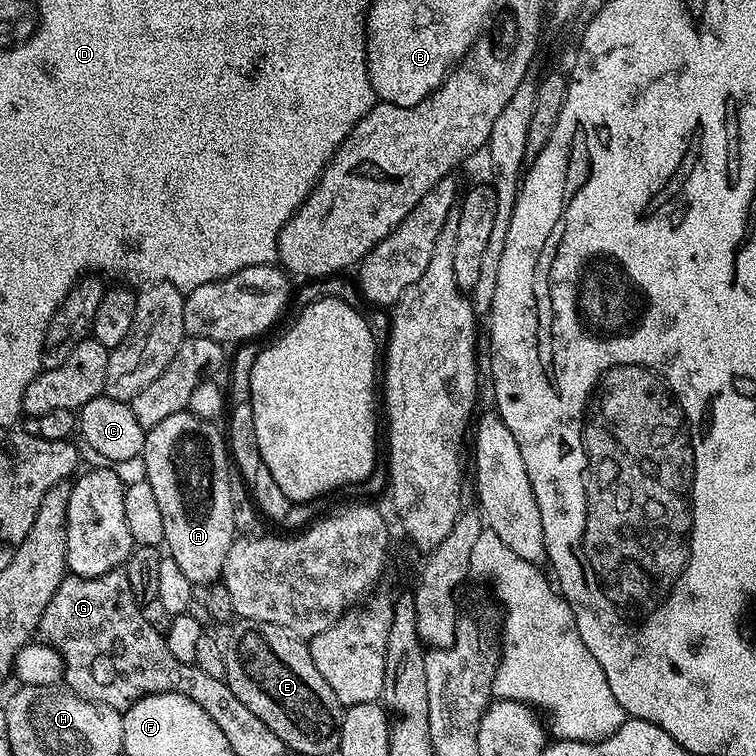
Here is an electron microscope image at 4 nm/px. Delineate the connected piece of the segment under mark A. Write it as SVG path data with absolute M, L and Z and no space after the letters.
M185 410L178 414L171 414L158 425L147 429L144 434L144 451L142 457L145 460L145 480L150 482L150 487L154 489L158 507L162 510L162 526L164 527L164 544L166 545L167 555L174 558L174 562L178 562L178 567L182 569L182 574L186 574L186 578L190 578L192 585L206 584L213 585L222 577L222 566L226 562L226 554L230 554L230 546L235 542L238 535L233 515L233 503L230 500L230 483L227 478L227 470L230 465L230 453L226 443L226 436L223 431L216 429L217 425L210 420L203 420L201 416L196 416L192 411Z

